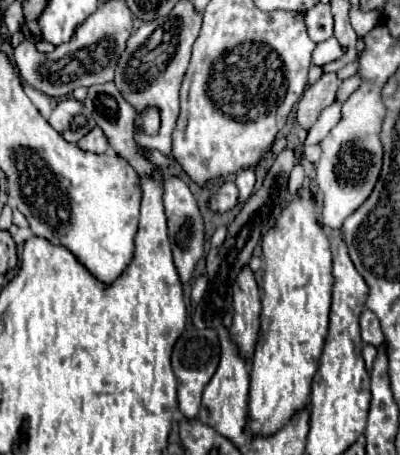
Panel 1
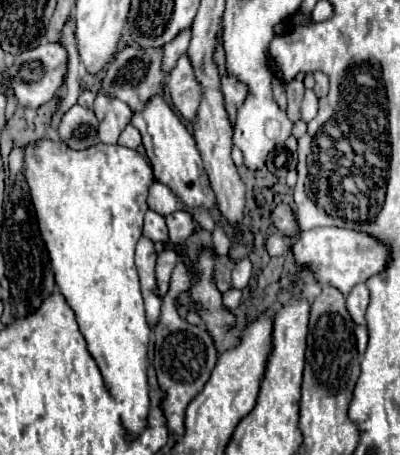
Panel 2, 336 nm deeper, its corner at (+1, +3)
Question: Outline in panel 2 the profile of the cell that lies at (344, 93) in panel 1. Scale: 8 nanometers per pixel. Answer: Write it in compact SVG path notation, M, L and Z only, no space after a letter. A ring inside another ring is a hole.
M312 72L312 76L314 76L314 80L316 80L316 86L314 86L316 96L318 96L318 98L326 96L326 94L328 94L328 78L326 78L326 74L322 74L322 72Z

